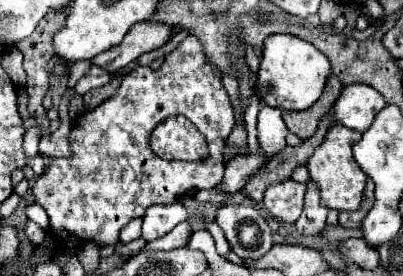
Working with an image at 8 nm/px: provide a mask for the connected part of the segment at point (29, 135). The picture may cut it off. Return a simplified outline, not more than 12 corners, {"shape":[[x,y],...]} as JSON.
{"shape":[[37,126],[25,132],[25,154],[37,154],[37,142],[41,131]]}

